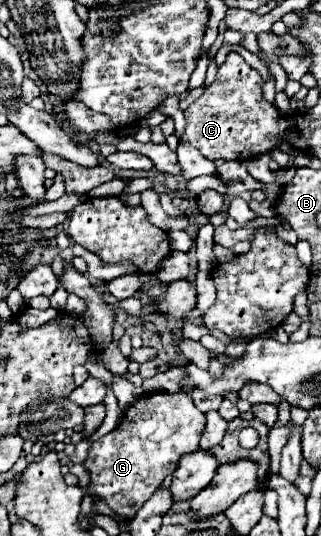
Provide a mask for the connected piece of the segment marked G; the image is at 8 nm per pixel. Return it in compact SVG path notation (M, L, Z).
M186 392L144 394L130 406L120 424L90 444L84 468L90 474L88 494L104 500L124 520L132 520L134 512L160 488L164 478L174 472L180 456L198 450L206 416L194 406Z

